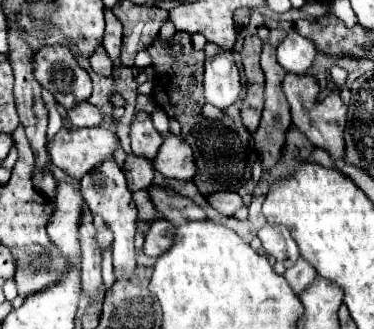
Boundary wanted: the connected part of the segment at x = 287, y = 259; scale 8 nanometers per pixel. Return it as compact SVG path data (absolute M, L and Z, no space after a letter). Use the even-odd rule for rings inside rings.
M266 223L260 231L258 237L262 241L262 247L268 255L272 255L278 263L282 263L286 269L292 267L300 253L298 253L298 245L294 243L294 239L290 237L290 231L282 225L270 225Z

